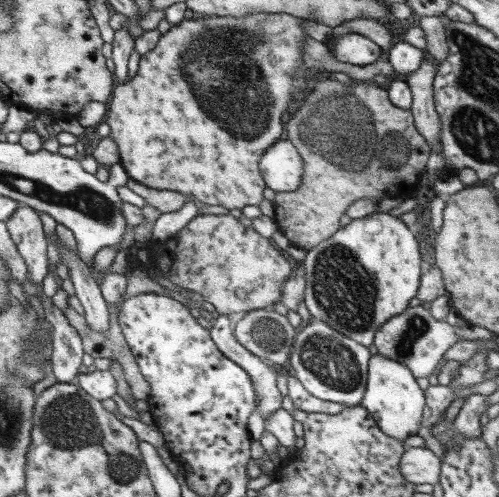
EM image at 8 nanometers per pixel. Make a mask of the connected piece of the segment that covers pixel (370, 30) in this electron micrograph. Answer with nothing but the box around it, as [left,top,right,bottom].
[333,18,395,50]

